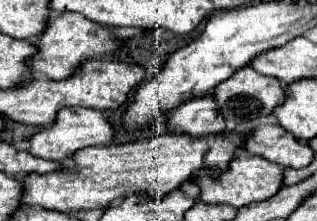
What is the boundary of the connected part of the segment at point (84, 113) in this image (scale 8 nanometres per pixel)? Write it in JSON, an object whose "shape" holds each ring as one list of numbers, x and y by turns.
{"shape":[[62,108,58,112,56,124,50,128,34,134,30,138,30,154,44,158,44,160,58,160,64,162,72,158,78,150,88,148,88,146,100,146,100,144,110,144,114,138,114,126,108,122,108,118,94,108]]}

